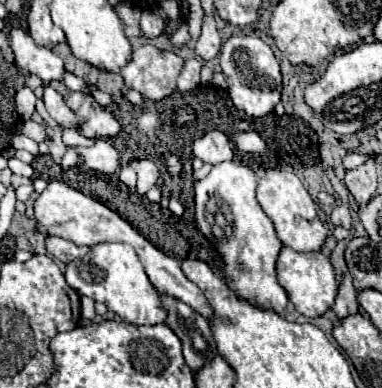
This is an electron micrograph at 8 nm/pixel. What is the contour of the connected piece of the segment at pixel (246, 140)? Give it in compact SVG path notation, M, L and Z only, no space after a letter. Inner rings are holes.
M250 130L250 132L238 132L234 136L234 144L238 146L240 152L248 152L248 154L260 154L260 152L268 150L266 142L254 130Z

